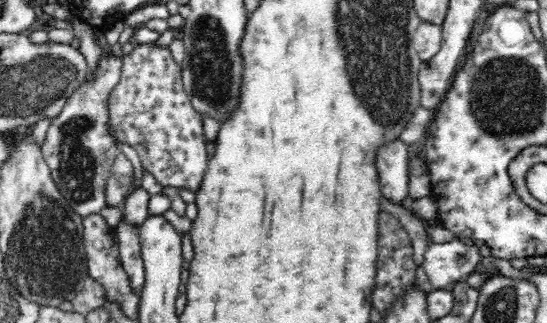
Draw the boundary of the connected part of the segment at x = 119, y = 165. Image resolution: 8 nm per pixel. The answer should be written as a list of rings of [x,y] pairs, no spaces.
[[[119,154],[111,168],[105,188],[107,207],[122,207],[126,196],[138,185],[134,172],[131,161],[125,157],[125,154]]]

